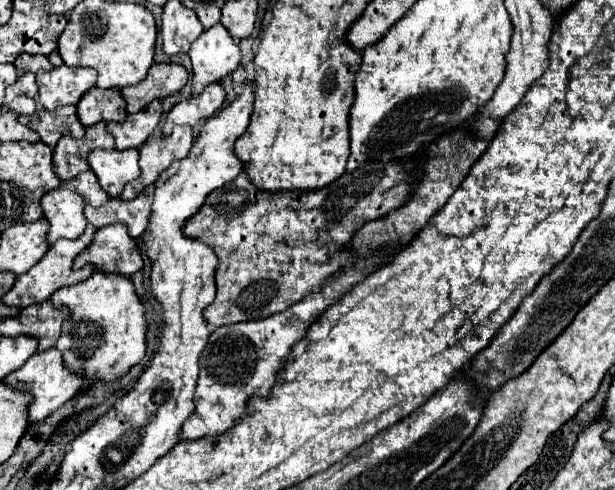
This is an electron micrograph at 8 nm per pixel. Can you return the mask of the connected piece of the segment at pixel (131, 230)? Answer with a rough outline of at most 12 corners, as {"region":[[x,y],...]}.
{"region":[[150,190],[134,200],[108,198],[86,206],[86,220],[98,228],[124,222],[142,236],[152,206]]}

